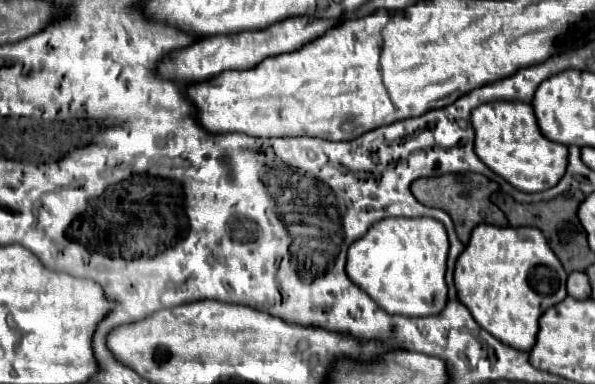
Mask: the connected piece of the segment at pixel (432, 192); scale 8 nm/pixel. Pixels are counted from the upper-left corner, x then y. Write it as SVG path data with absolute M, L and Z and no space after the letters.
M441 175L441 177L429 177L429 179L417 179L411 185L413 195L417 197L417 201L421 201L427 207L439 207L443 211L447 211L455 223L455 231L459 235L459 239L463 243L469 241L473 227L477 227L479 223L493 223L493 225L507 225L507 217L503 215L503 211L491 203L489 199L489 187L487 187L487 179L463 179L461 175Z

